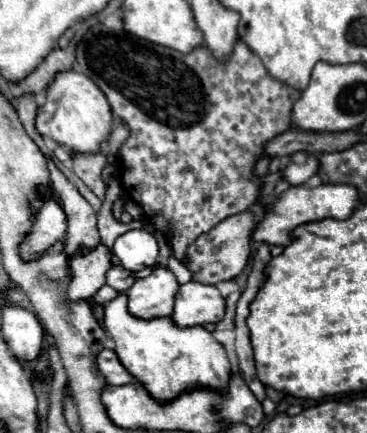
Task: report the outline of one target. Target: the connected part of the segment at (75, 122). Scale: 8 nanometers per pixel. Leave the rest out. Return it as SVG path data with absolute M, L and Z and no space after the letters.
M60 71L46 89L46 101L38 107L36 129L44 137L72 147L76 153L96 153L112 133L112 109L98 85L78 71Z

